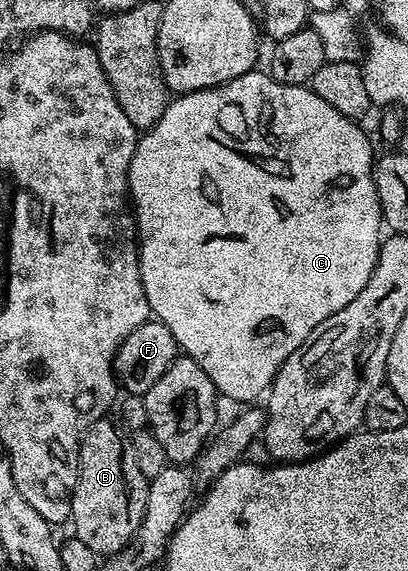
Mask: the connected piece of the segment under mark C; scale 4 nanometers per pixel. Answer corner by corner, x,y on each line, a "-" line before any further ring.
252,72
241,76
237,80
227,82
223,86
214,86
208,90
198,90
192,94
181,94
174,100
168,101
161,120
157,120
154,128
146,131
136,141
133,160
129,164
129,172
127,173
127,188
130,201
133,203
133,217
137,223
141,284
145,288
145,296
149,300
151,313
158,321
165,324
165,328
169,328
169,332
173,332
173,340
177,340
180,351
201,367
205,372
205,376
209,376
209,380
215,386
216,391
222,397
224,394
225,397
232,398
235,402
243,402
239,404
254,403
251,402
254,398
262,399
267,391
271,389
271,382
277,376
281,364
285,364
285,360
289,360
289,356
293,356
293,352
297,352
297,348
301,348
301,344
305,344
305,340
309,340
313,328
317,328
325,320
329,320
329,316
341,312
341,308
345,308
345,304
349,304
349,300
354,300
357,292
361,292
361,288
365,288
365,284
369,284
369,276
373,276
373,268
377,264
377,256
379,255
379,243
381,241
379,229
382,231
385,226
383,213
379,211
379,197
375,187
375,163
377,158
376,155
371,155
371,142
363,135
363,130
359,127
362,125
358,121
341,116
341,112
337,112
337,108
333,108
333,104
325,104
325,100
321,100
321,96
317,96
307,86
281,84
276,78
272,78
270,73
259,73

